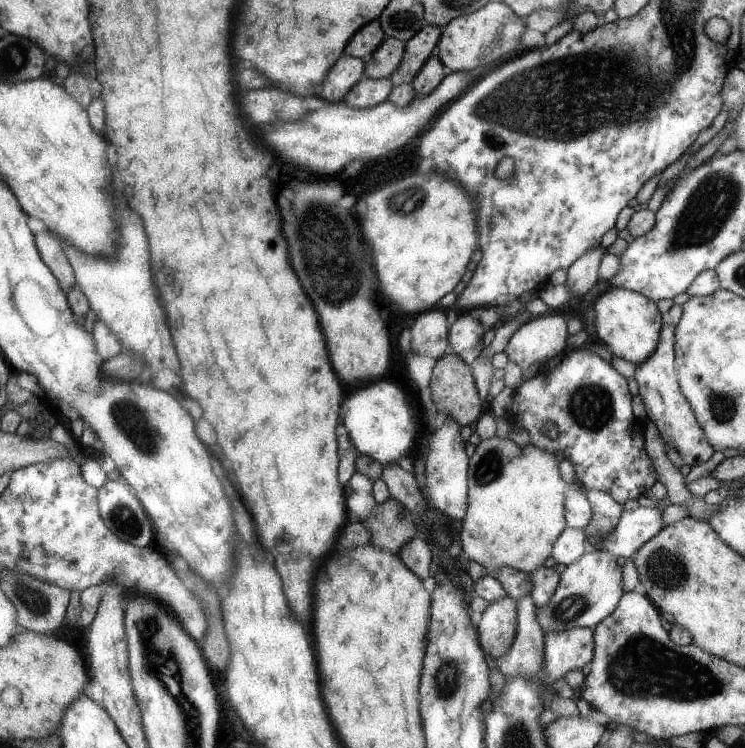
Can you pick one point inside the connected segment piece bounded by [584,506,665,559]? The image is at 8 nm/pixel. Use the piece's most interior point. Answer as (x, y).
(636, 526)

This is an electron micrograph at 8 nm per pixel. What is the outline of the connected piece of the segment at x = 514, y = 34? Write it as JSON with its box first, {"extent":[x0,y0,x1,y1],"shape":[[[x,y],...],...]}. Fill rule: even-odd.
{"extent":[435,2,524,72],"shape":[[[489,2],[475,13],[456,17],[442,28],[435,55],[451,70],[484,72],[522,49],[524,20],[507,3]]]}

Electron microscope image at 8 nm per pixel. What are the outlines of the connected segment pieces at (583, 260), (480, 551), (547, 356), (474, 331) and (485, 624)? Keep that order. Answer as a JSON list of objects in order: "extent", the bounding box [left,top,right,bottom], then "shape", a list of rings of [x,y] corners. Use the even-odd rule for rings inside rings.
[{"extent":[564,246,606,298],"shape":[[[600,246],[583,254],[574,265],[567,269],[564,286],[572,292],[572,297],[582,298],[600,279],[599,264],[606,254],[606,248]]]},{"extent":[459,436,567,577],"shape":[[[497,436],[482,439],[471,457],[468,482],[470,483],[468,514],[464,515],[464,526],[459,532],[461,550],[465,558],[484,566],[486,574],[493,577],[504,567],[530,575],[544,566],[567,523],[564,522],[566,482],[558,474],[558,460],[552,456],[552,452],[532,444],[520,448],[514,441],[501,440]]]},{"extent":[503,311,568,371],"shape":[[[553,311],[536,316],[516,329],[503,351],[522,371],[535,362],[545,364],[568,346],[566,322]]]},{"extent":[449,312,487,364],"shape":[[[462,312],[449,328],[449,350],[458,353],[468,364],[478,360],[484,346],[483,336],[487,327],[483,326],[478,317],[470,312]]]},{"extent":[479,596,518,660],"shape":[[[506,596],[490,603],[479,615],[480,642],[494,660],[504,656],[515,641],[518,628],[518,602]]]}]

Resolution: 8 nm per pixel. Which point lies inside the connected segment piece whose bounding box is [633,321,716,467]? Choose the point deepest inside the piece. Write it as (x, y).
(660, 398)

